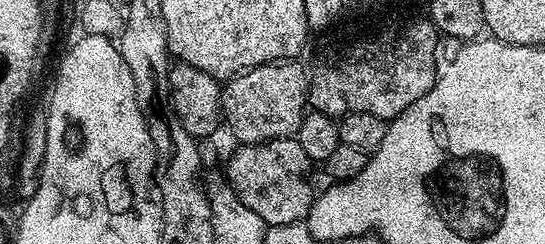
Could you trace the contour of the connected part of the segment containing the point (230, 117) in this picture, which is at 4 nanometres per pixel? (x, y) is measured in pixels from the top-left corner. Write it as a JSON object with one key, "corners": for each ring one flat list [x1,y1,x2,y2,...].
{"corners":[[279,61,251,67,235,75,222,87,222,114,224,127,234,134,234,143,267,143,273,139,289,139,297,136,300,121,308,110,308,71,298,61]]}

